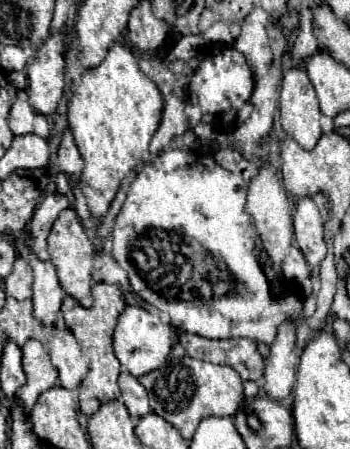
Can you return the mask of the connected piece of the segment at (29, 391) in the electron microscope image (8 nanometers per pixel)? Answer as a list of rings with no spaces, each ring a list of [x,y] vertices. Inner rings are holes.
[[[27,341],[23,345],[23,371],[27,379],[25,385],[17,389],[17,401],[29,411],[43,391],[59,385],[59,373],[51,365],[45,345],[39,341]]]

